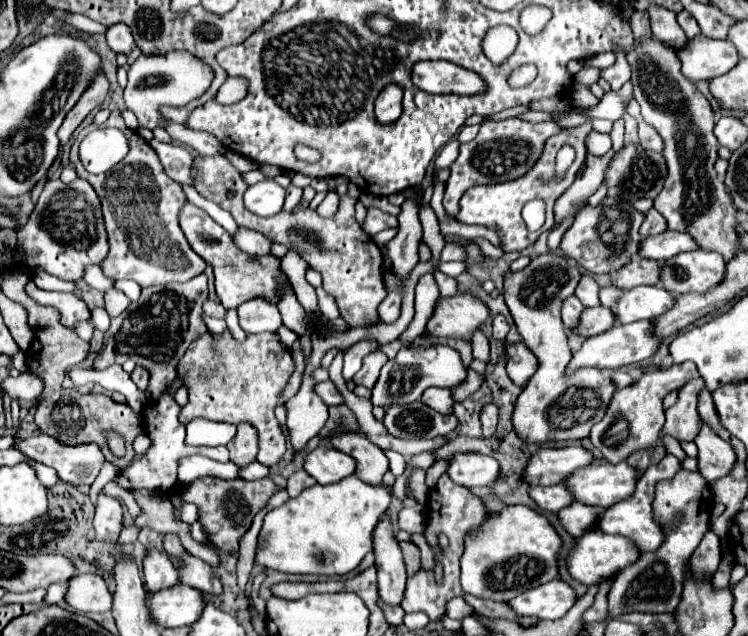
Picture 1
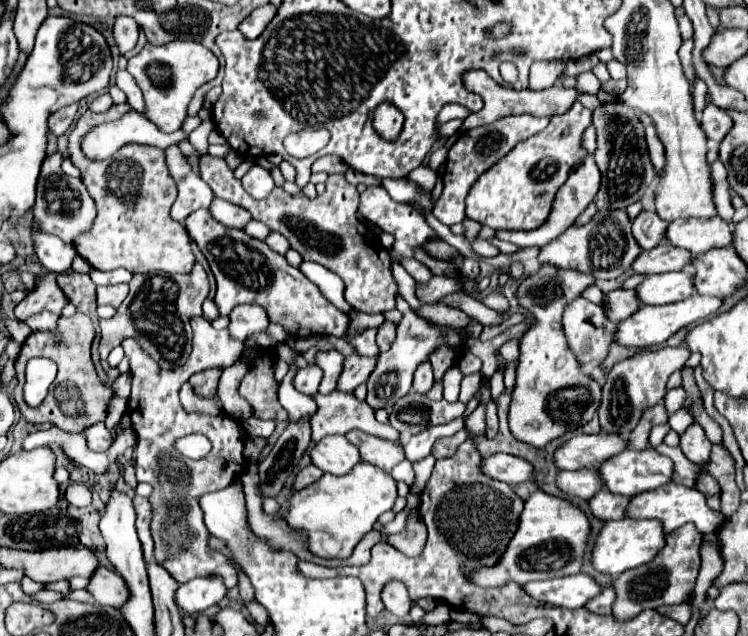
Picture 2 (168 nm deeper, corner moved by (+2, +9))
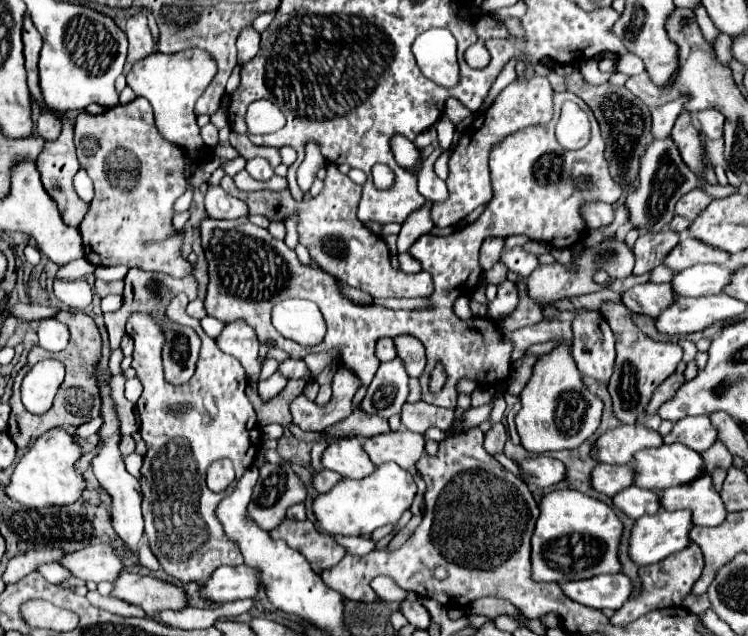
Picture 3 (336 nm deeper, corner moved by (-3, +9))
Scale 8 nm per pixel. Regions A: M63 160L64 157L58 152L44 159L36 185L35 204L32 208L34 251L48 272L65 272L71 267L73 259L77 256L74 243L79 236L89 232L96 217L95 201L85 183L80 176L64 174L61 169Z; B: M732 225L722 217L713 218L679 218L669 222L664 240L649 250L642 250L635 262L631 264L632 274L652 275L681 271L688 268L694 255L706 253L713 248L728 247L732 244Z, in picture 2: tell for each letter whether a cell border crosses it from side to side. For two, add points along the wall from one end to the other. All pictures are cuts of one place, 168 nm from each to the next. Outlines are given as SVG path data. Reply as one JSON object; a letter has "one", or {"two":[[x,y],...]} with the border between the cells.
{"A":{"two":[[32,223],[41,231],[54,234],[65,242],[73,244]]},"B":{"two":[[664,240],[688,250],[693,255]]}}

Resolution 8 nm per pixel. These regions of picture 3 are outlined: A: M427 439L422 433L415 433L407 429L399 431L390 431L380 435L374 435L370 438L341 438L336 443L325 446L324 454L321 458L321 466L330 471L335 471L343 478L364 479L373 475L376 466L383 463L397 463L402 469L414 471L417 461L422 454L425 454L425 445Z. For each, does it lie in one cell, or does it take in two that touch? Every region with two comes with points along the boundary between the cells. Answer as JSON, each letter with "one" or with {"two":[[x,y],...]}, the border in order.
{"A":{"two":[[362,439],[363,450],[375,466]]}}

